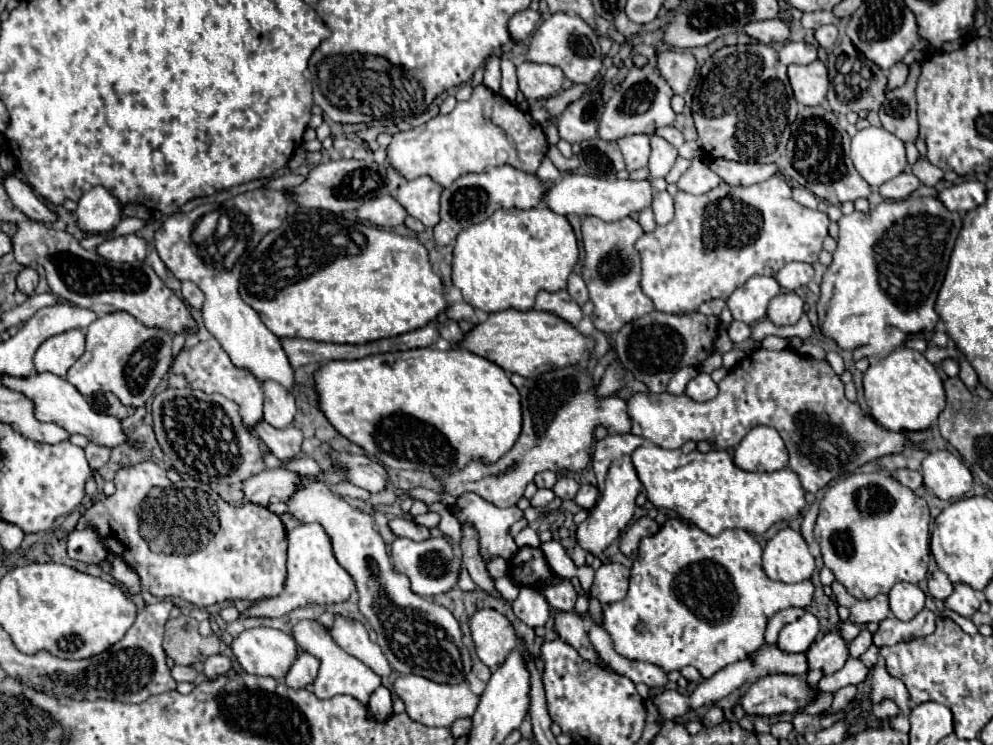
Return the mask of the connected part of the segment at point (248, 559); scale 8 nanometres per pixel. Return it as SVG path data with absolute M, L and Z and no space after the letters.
M139 462L121 468L115 476L117 492L93 504L77 526L93 526L105 548L123 560L139 574L141 586L157 598L181 598L197 608L207 608L225 600L255 602L261 598L275 598L285 588L285 560L287 536L285 526L277 514L265 506L247 502L245 506L229 506L207 484L197 488L177 490L165 470L155 462Z

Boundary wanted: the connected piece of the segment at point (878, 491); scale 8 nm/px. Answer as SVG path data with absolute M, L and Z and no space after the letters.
M887 472L851 474L833 484L821 504L813 528L825 566L847 592L859 600L889 594L897 582L919 584L931 558L930 510L927 502Z

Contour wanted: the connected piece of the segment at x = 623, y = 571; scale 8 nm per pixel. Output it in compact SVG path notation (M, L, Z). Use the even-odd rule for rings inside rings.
M603 564L595 572L591 594L603 606L607 606L625 598L627 584L629 584L629 568L625 568L623 564Z

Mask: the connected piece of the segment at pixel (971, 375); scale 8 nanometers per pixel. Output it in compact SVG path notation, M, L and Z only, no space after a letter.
M961 356L961 360L959 360L959 364L961 364L961 372L959 372L959 378L963 380L963 384L969 388L969 390L975 390L975 386L977 386L977 374L975 374L975 370L971 368L971 364Z

